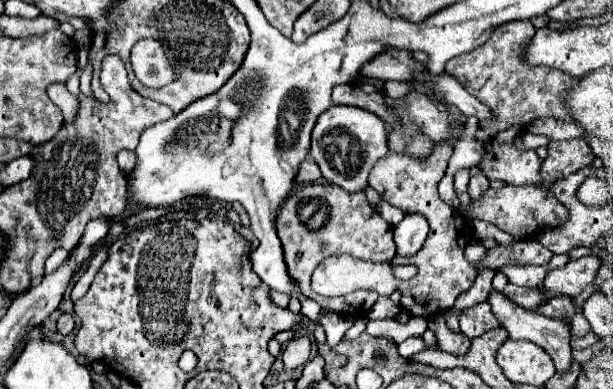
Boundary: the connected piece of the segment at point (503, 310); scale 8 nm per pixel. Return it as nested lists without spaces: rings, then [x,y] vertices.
[[[496,288],[490,290],[488,294],[488,304],[492,306],[492,312],[496,314],[496,318],[500,318],[500,326],[504,326],[510,334],[512,340],[530,340],[538,346],[542,346],[554,360],[556,370],[558,372],[568,372],[572,368],[572,346],[570,346],[570,324],[566,324],[564,320],[552,320],[546,318],[542,314],[536,314],[534,310],[524,310],[522,306],[516,306],[514,302],[508,302],[508,298],[504,298],[502,292],[498,292]]]

